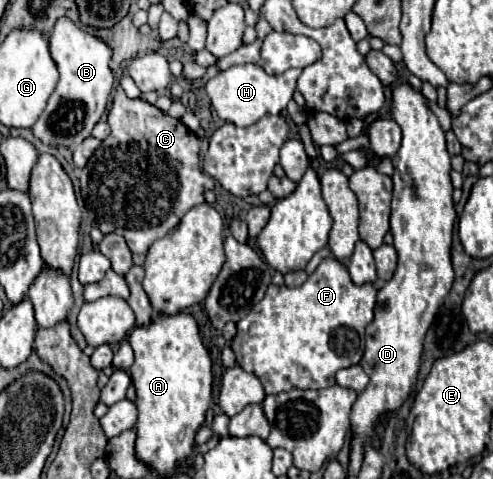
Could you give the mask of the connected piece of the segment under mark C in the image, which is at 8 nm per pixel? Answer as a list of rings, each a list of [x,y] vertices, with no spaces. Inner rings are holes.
[[[117,87],[113,97],[109,125],[111,135],[103,141],[105,151],[93,155],[79,173],[81,197],[85,201],[93,227],[97,227],[101,233],[117,233],[125,237],[133,253],[145,255],[151,243],[165,237],[191,207],[205,201],[203,193],[215,187],[215,179],[201,171],[201,141],[191,129],[187,129],[179,119],[173,119],[167,113],[159,111],[145,99],[129,99],[121,87]]]

